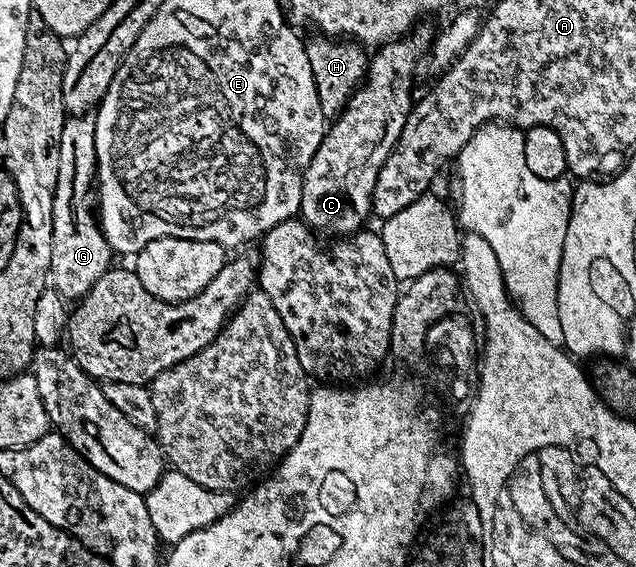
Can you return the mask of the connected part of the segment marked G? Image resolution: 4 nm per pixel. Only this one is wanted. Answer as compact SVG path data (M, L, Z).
M74 115L64 120L58 149L58 185L52 206L52 248L50 249L50 287L65 301L78 301L114 263L112 246L100 228L94 210L96 183L96 116Z

